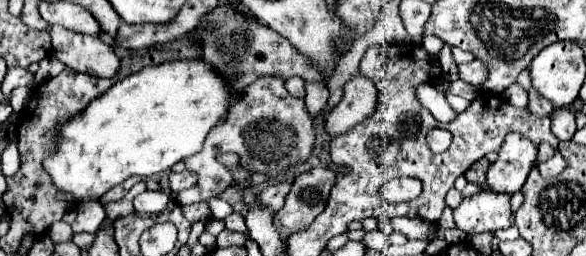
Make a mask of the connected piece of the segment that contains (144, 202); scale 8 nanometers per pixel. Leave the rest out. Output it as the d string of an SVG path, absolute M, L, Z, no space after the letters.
M144 191L134 197L136 213L160 213L170 203L170 197L162 191Z

